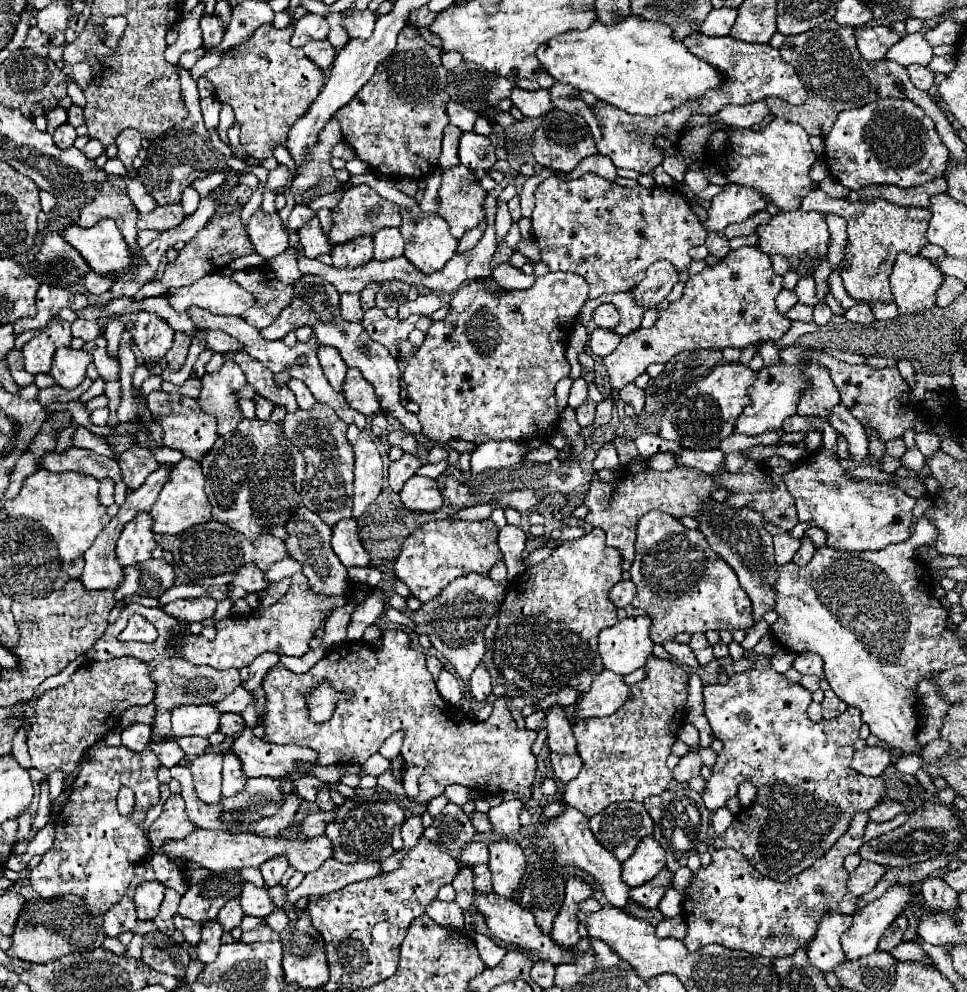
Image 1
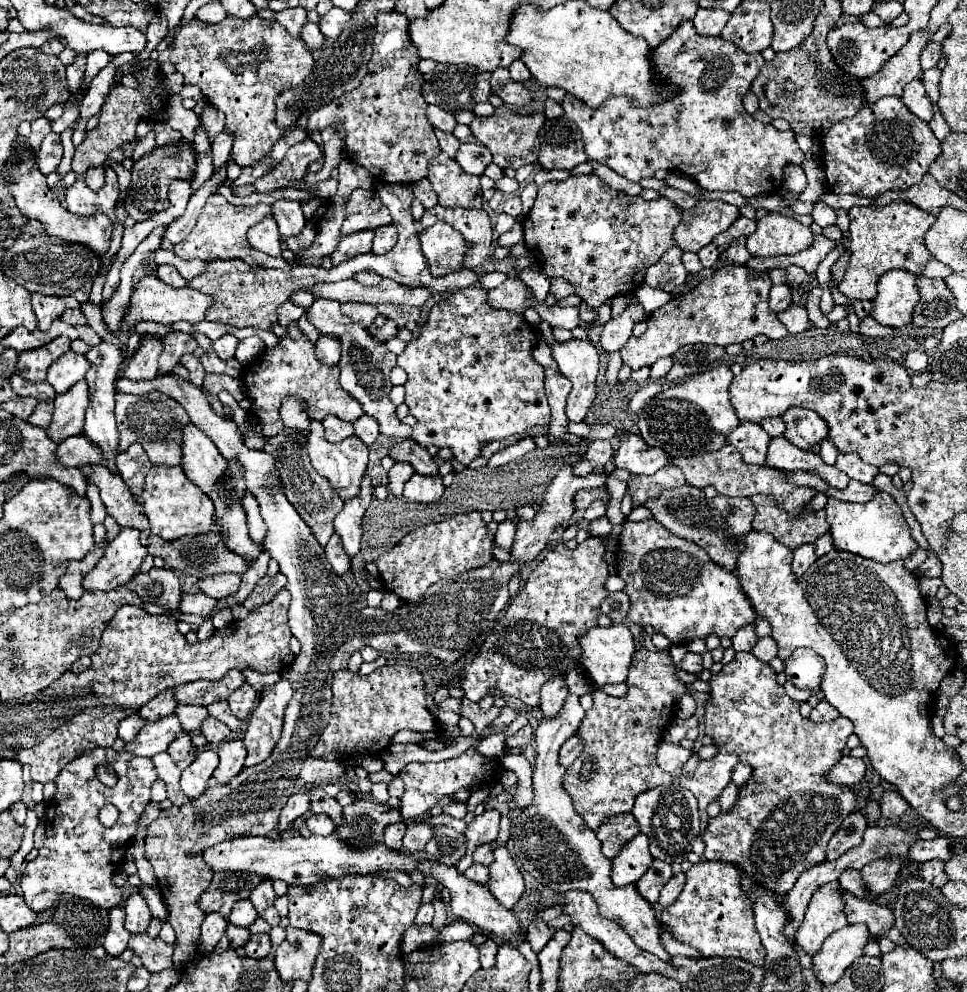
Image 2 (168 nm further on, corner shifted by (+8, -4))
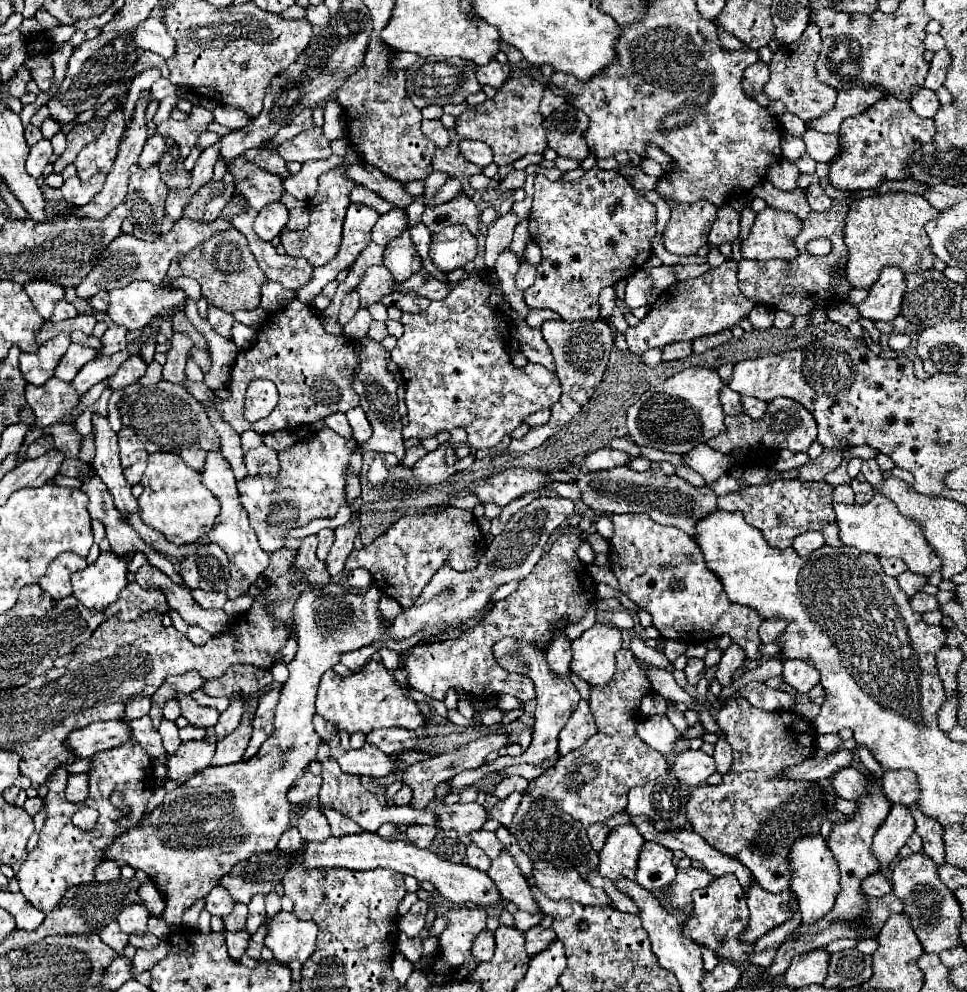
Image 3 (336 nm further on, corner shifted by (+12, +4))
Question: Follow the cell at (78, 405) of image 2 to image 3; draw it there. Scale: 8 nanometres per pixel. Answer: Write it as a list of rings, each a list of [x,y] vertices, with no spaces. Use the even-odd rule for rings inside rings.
[[[131,345],[123,353],[117,353],[117,355],[111,355],[111,357],[97,357],[97,359],[93,359],[91,363],[87,363],[87,365],[81,367],[81,371],[77,373],[77,377],[71,381],[71,387],[79,395],[87,393],[95,383],[99,383],[101,379],[113,375],[127,357],[137,355],[137,353],[139,353],[139,345]]]

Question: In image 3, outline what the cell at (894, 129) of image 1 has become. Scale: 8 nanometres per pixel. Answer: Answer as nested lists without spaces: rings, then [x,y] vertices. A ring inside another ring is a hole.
[[[887,95],[879,99],[873,107],[863,111],[857,117],[849,117],[841,123],[839,129],[839,153],[829,161],[829,173],[827,173],[827,183],[835,189],[843,191],[857,191],[857,189],[875,189],[883,181],[903,181],[909,179],[909,157],[923,147],[925,143],[931,143],[935,137],[937,129],[933,119],[923,119],[913,113],[907,101],[901,101],[893,95]]]

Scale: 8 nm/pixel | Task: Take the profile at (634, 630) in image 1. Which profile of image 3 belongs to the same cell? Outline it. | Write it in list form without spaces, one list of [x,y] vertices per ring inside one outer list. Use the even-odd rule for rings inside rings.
[[[595,623],[571,643],[571,671],[589,685],[605,685],[615,675],[615,653],[621,649],[621,631],[609,623]]]

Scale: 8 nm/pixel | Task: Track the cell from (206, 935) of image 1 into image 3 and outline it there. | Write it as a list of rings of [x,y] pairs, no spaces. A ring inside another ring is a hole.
[[[213,887],[213,891],[205,897],[205,911],[217,917],[229,915],[229,911],[233,911],[233,905],[235,901],[229,897],[229,893],[223,887]]]

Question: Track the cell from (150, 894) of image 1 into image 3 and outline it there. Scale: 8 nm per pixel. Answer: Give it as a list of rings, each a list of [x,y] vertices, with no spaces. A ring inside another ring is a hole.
[[[143,903],[127,905],[119,913],[119,917],[117,917],[121,931],[127,933],[127,935],[131,935],[131,933],[137,933],[137,935],[145,933],[147,931],[147,919],[149,919],[149,913],[147,913],[147,909],[145,909]]]

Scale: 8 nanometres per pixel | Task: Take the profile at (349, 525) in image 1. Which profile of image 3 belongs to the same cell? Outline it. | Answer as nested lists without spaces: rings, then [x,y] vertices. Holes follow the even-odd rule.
[[[323,529],[323,531],[319,531],[317,535],[319,535],[317,557],[319,557],[319,561],[325,561],[325,555],[329,555],[329,549],[331,549],[331,545],[333,545],[335,535],[333,535],[333,529]]]

